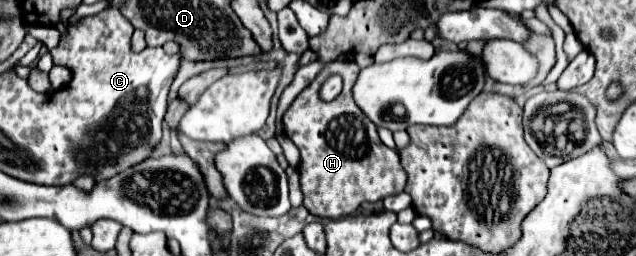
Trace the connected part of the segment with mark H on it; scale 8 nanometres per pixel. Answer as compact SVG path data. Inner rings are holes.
M353 60L327 62L317 78L295 98L283 116L285 134L301 152L299 182L303 190L303 206L319 218L343 218L353 214L363 202L377 202L385 196L399 194L405 188L405 170L397 150L381 144L377 126L361 112L351 96L359 66ZM329 74L341 74L343 92L329 104L319 100L319 88Z

